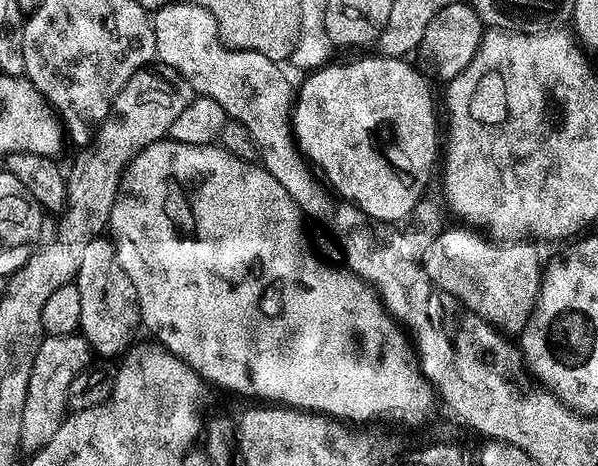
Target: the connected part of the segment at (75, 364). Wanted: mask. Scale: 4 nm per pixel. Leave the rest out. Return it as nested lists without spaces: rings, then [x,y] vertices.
[[[43,335],[32,362],[32,374],[28,378],[28,394],[24,398],[24,418],[20,422],[21,447],[37,450],[50,441],[52,434],[60,430],[68,415],[68,386],[72,378],[80,374],[92,363],[92,347],[85,336],[47,336]]]

